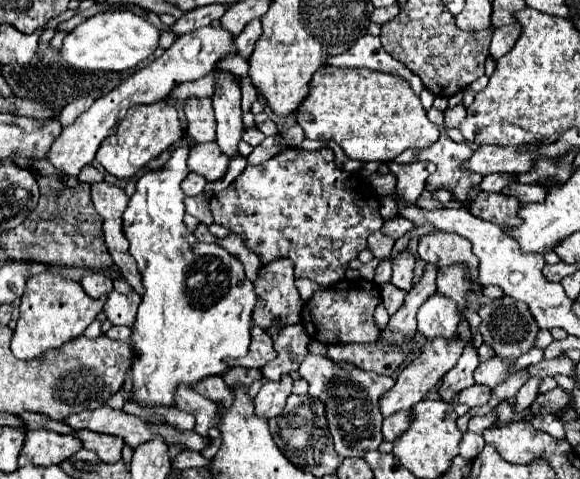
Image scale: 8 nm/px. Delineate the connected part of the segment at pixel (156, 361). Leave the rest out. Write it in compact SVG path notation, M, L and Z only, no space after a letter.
M183 135L183 145L173 149L169 161L163 169L147 171L139 181L129 205L123 213L123 233L129 241L129 251L137 261L137 269L141 273L141 281L145 293L141 297L141 305L131 327L133 341L133 365L131 365L131 395L129 401L147 403L155 407L173 407L175 391L179 385L195 387L199 381L221 375L227 371L227 359L247 355L249 351L249 331L253 327L251 313L255 307L255 291L253 283L245 283L243 263L227 253L219 245L205 245L195 239L191 231L187 231L183 223L185 215L185 193L181 191L181 181L187 177L187 155L191 149L189 135Z

